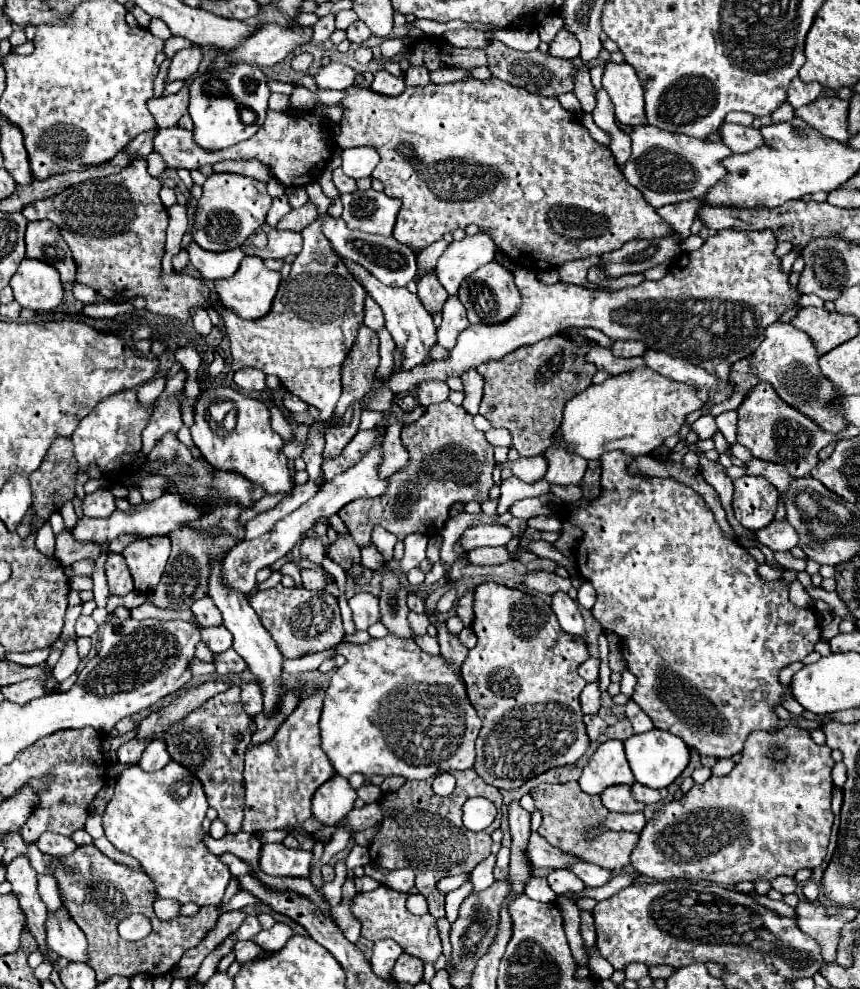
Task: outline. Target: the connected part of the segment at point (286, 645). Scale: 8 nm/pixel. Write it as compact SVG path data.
M277 584L271 590L259 590L249 598L249 604L255 608L261 624L271 632L279 650L287 658L299 658L303 652L321 652L331 646L337 646L343 638L341 612L337 598L329 592L311 592L305 588L285 588Z

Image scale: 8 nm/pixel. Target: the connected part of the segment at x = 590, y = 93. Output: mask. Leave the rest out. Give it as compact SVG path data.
M575 58L573 60L573 64L579 68L579 76L577 76L577 80L575 80L575 94L577 94L577 98L579 98L579 102L581 102L581 106L583 106L583 112L587 112L587 114L591 114L593 110L595 110L595 104L597 104L597 98L595 98L595 88L593 88L593 84L591 84L591 78L589 78L589 68L579 60L579 58Z

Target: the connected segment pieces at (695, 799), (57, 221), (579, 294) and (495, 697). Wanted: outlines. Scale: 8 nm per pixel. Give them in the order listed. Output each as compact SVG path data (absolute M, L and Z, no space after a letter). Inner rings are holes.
M783 726L775 732L751 732L743 746L739 764L723 778L711 776L703 784L695 784L681 800L667 802L645 824L639 844L631 854L631 866L645 876L657 880L681 878L693 882L715 882L719 886L735 886L739 882L773 880L777 876L795 876L801 868L817 868L829 844L833 826L831 812L831 748L817 746L809 732L799 726ZM771 748L787 750L785 762L771 760Z
M137 160L135 164L129 164L127 168L123 168L123 172L111 174L107 178L73 184L51 198L27 204L21 210L21 214L27 220L51 220L59 228L77 264L75 282L93 288L97 294L101 294L109 302L127 302L131 298L143 296L145 308L149 312L185 322L189 318L191 308L209 306L209 288L199 278L193 280L187 274L179 274L179 272L173 272L167 276L161 274L161 258L163 258L165 230L167 230L169 216L165 206L161 204L159 190L161 190L161 182L149 176L147 162Z
M769 228L759 232L719 230L707 238L697 252L681 254L669 266L665 278L657 282L645 280L639 286L617 292L589 290L565 282L547 286L537 282L533 270L515 268L513 274L523 304L511 320L495 326L469 326L459 334L447 360L431 360L427 366L419 366L411 372L393 374L385 386L393 394L401 394L415 390L419 380L461 376L469 368L485 364L491 358L499 360L519 346L535 344L565 328L595 328L613 342L619 338L643 340L651 348L683 358L719 376L719 380L729 380L731 366L761 346L765 328L777 322L785 310L799 306L803 292L793 288L789 274L781 270L775 244L777 240Z
M485 582L475 588L473 608L475 620L471 628L477 636L477 646L469 650L465 662L461 664L469 700L483 720L473 770L489 786L499 790L517 790L527 780L551 768L575 764L587 752L591 742L579 706L579 694L585 688L585 682L577 674L577 668L589 658L589 650L581 640L567 636L567 632L559 628L551 606L535 594Z

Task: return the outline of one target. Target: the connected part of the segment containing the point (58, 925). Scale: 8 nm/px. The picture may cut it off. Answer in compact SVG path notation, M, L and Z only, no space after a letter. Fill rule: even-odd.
M63 906L47 912L47 946L71 962L87 962L87 938Z

